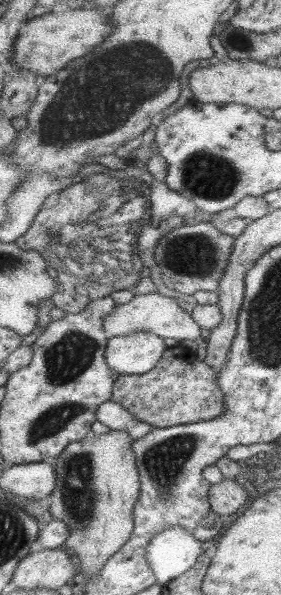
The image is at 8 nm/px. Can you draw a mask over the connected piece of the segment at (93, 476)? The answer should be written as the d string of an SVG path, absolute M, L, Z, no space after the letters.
M110 430L103 435L87 435L85 438L66 445L65 449L54 459L54 473L56 483L50 491L50 517L54 520L64 521L68 527L69 535L63 549L78 557L82 574L87 578L94 578L94 574L102 568L104 561L116 553L130 538L133 521L132 512L139 494L139 474L135 458L131 451L131 441L124 431Z

